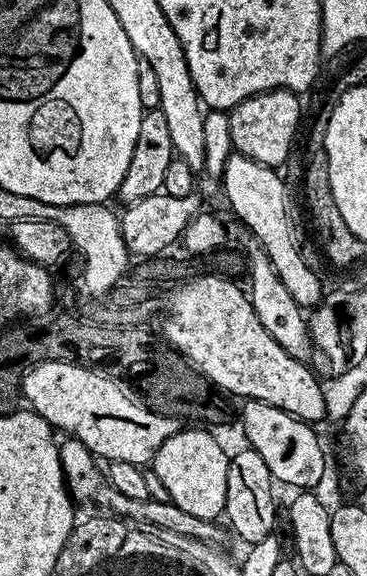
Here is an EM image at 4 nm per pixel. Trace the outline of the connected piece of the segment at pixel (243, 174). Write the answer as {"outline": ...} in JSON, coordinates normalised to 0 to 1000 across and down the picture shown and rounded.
{"outline":[[[632,269],[613,283],[602,309],[608,335],[619,340],[632,366],[695,410],[687,413],[728,438],[728,448],[755,470],[766,491],[777,491],[787,512],[809,519],[820,531],[858,533],[872,526],[875,510],[883,507],[880,495],[804,420],[804,405],[793,399],[790,380],[782,378],[782,321],[749,300],[757,299],[741,288],[714,286],[676,273]]]}

